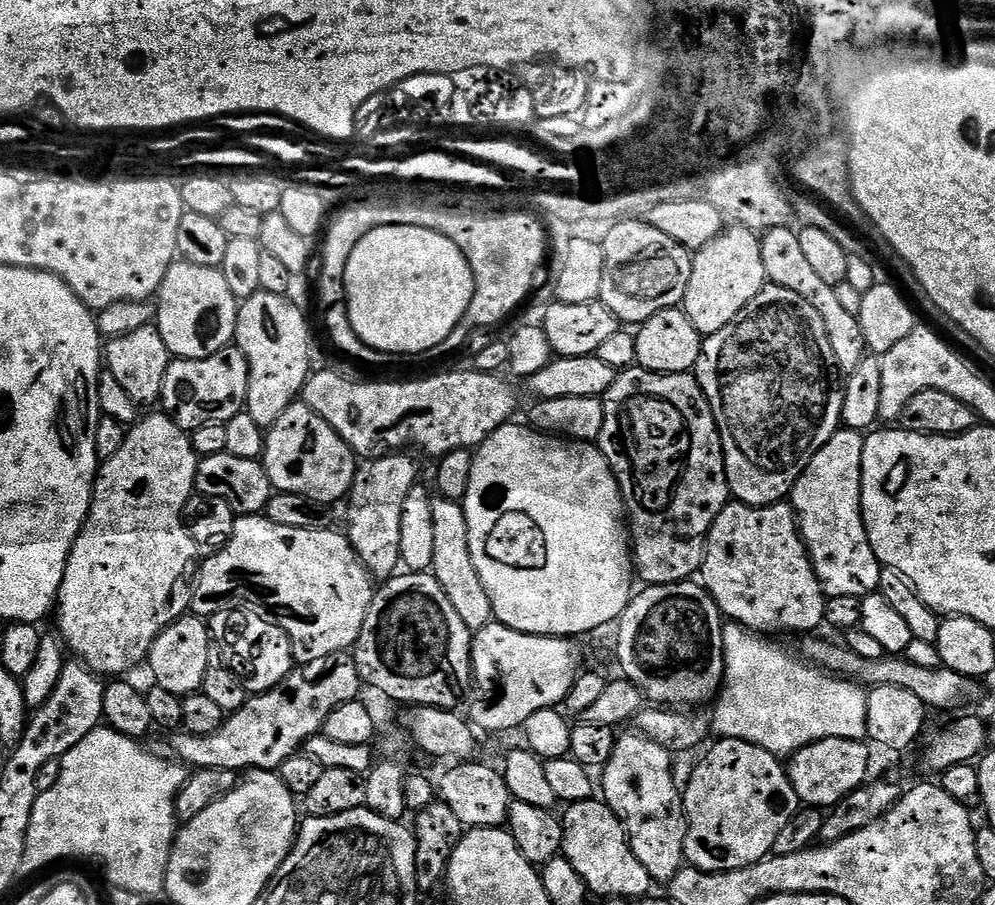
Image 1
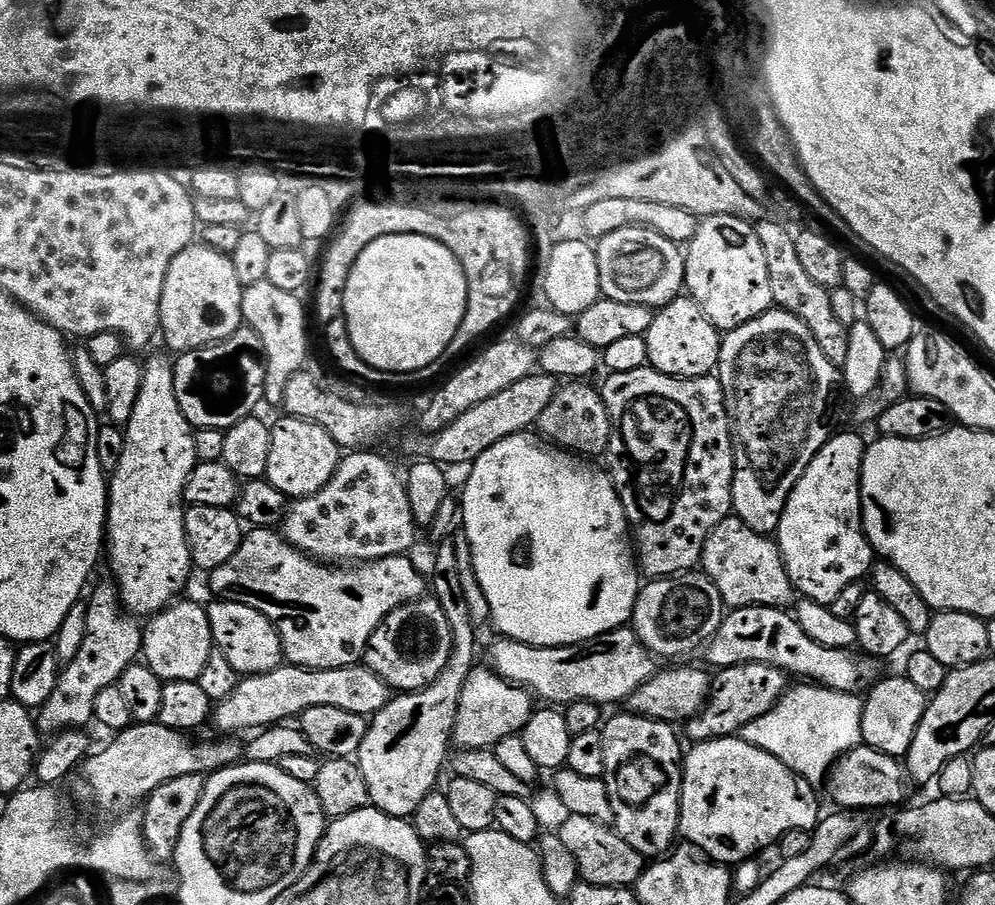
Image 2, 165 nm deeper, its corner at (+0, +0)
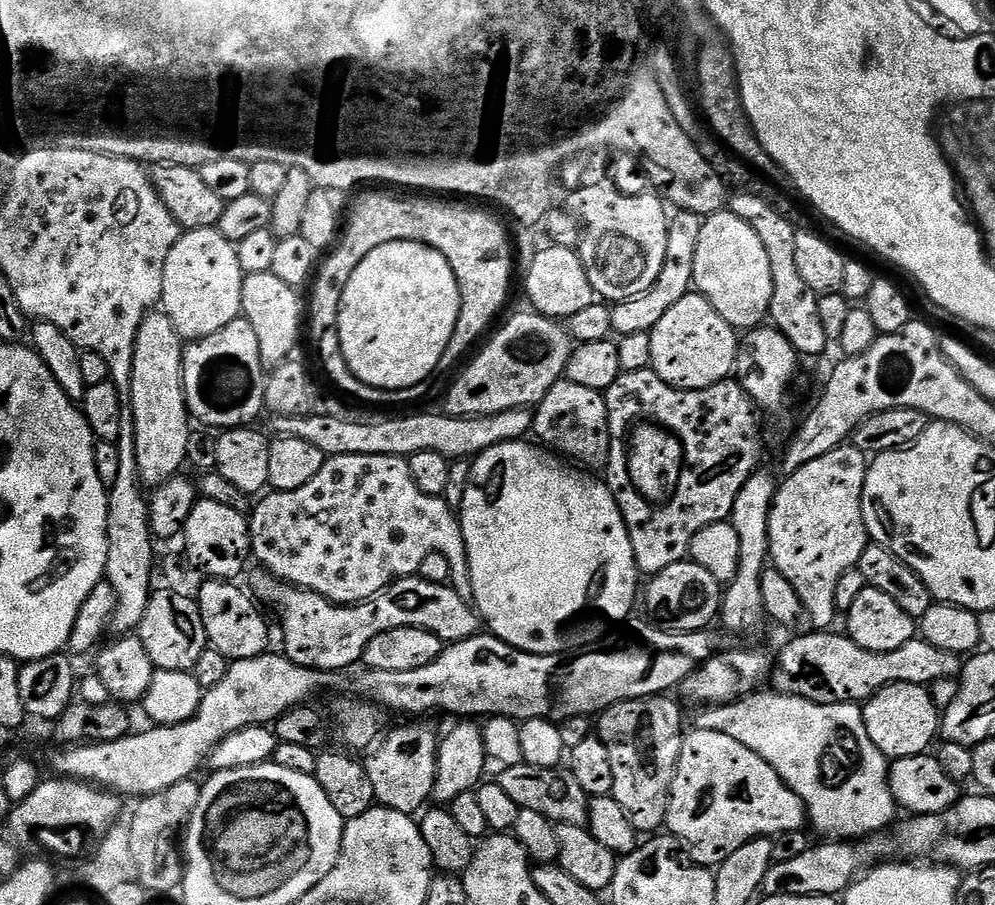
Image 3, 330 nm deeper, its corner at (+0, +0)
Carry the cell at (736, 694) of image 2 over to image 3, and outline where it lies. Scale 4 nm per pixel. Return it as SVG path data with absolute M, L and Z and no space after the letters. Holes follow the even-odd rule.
M808 630L805 636L796 636L775 657L772 671L771 687L782 696L806 698L815 704L858 704L863 705L878 690L891 684L922 684L929 686L939 679L957 679L962 672L962 657L950 650L938 650L922 638L898 646L898 650L875 652L862 650L846 634L840 636L836 630Z

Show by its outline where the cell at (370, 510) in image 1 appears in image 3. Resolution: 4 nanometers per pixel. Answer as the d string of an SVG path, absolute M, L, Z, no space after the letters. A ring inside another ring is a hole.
M527 311L506 321L496 333L493 331L492 341L472 361L467 361L468 369L448 392L447 415L493 416L515 408L531 409L567 373L574 347L567 327L555 319Z

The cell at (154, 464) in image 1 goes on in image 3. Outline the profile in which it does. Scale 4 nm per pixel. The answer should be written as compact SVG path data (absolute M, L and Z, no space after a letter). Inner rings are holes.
M162 310L149 312L138 330L138 338L134 346L134 374L132 375L132 395L130 407L134 426L136 427L136 453L138 454L138 470L140 479L145 485L159 486L185 467L188 455L186 442L190 431L190 413L184 401L184 349L178 330L174 330L174 322Z

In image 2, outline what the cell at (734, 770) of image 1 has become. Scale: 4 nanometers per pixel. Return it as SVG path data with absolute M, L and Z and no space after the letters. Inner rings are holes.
M739 735L727 736L726 738L718 738L717 740L701 740L691 745L692 749L687 749L686 755L682 760L684 769L684 781L682 782L682 790L680 791L680 831L679 835L684 836L697 848L699 855L705 861L714 864L723 864L725 866L735 866L743 864L745 860L751 860L757 854L763 853L772 844L778 842L778 838L782 838L782 834L790 834L791 832L811 833L812 829L820 823L822 819L822 811L820 812L820 800L816 797L817 789L801 776L794 775L793 772L786 767L778 758L774 758L774 754L770 754L766 750L762 750L758 746L754 746L750 742L741 740Z

